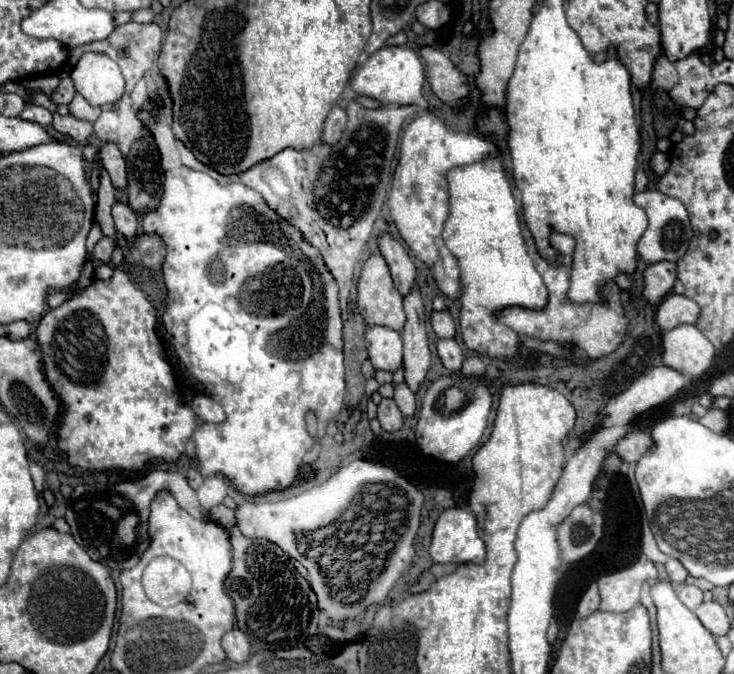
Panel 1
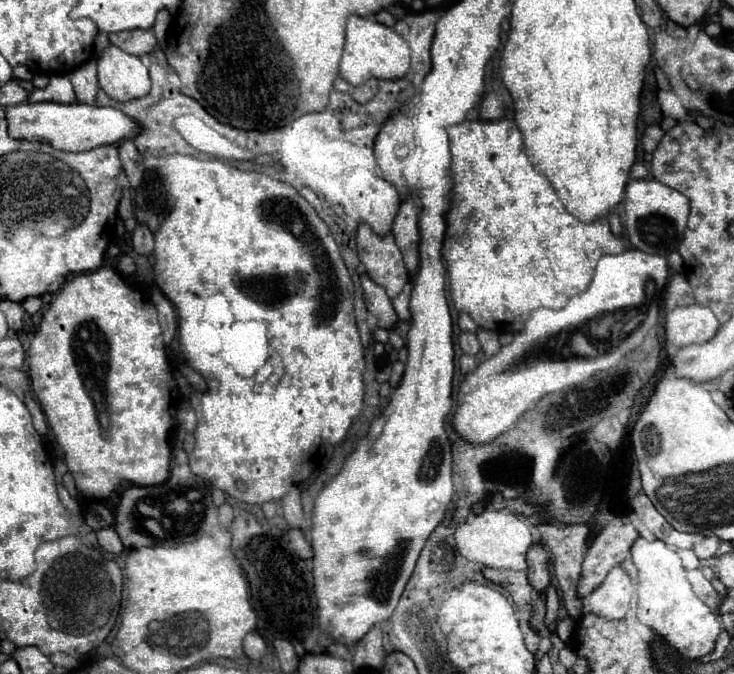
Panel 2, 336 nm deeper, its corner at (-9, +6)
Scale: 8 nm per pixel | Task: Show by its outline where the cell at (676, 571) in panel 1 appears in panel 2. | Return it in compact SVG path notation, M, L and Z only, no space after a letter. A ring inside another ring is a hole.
M710 536L710 538L698 538L698 542L694 544L692 550L700 560L706 560L716 554L716 548L718 548L718 538Z

